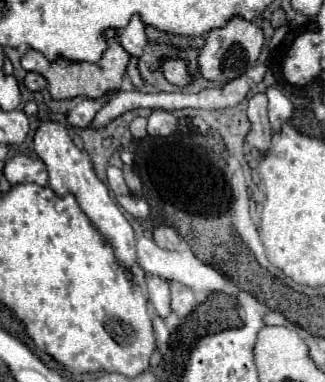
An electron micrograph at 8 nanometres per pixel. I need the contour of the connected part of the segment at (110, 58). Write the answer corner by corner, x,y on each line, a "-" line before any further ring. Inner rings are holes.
108,31
108,49
102,55
102,59
98,63
72,63
66,59
58,59
58,61
48,61
42,53
28,49
26,55
22,57
22,69
24,71
34,71
40,73
42,77
46,77
48,81
48,91
52,95
52,99
74,99
74,97
86,97
86,99
100,99
104,95
110,93
118,93
120,85
122,85
122,77
126,73
130,55
122,49
122,45
116,39
116,31

